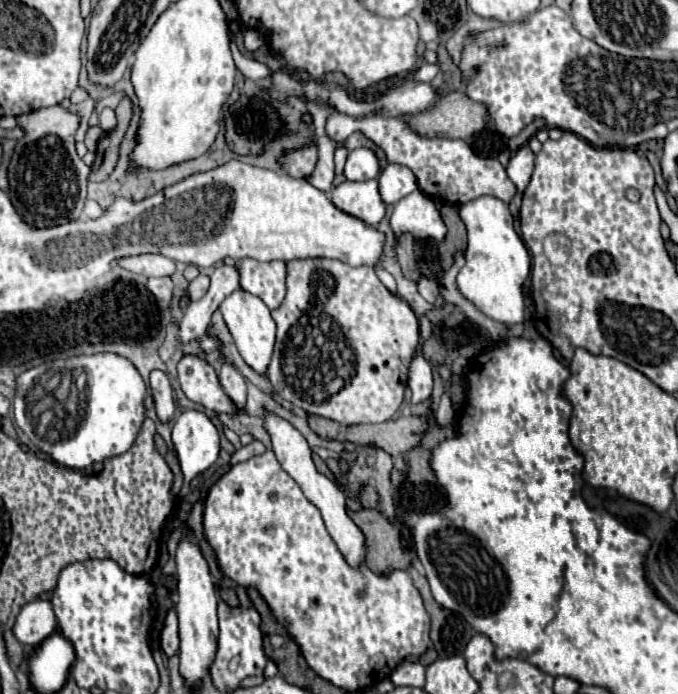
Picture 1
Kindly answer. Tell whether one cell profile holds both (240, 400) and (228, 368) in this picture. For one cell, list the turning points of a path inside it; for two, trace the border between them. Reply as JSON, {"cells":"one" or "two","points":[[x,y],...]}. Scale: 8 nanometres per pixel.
{"cells":"one","points":[[234,377]]}

